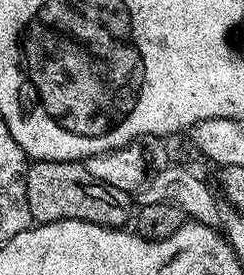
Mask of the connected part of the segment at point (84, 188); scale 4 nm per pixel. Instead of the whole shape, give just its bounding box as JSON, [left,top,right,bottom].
[26,161,134,230]

